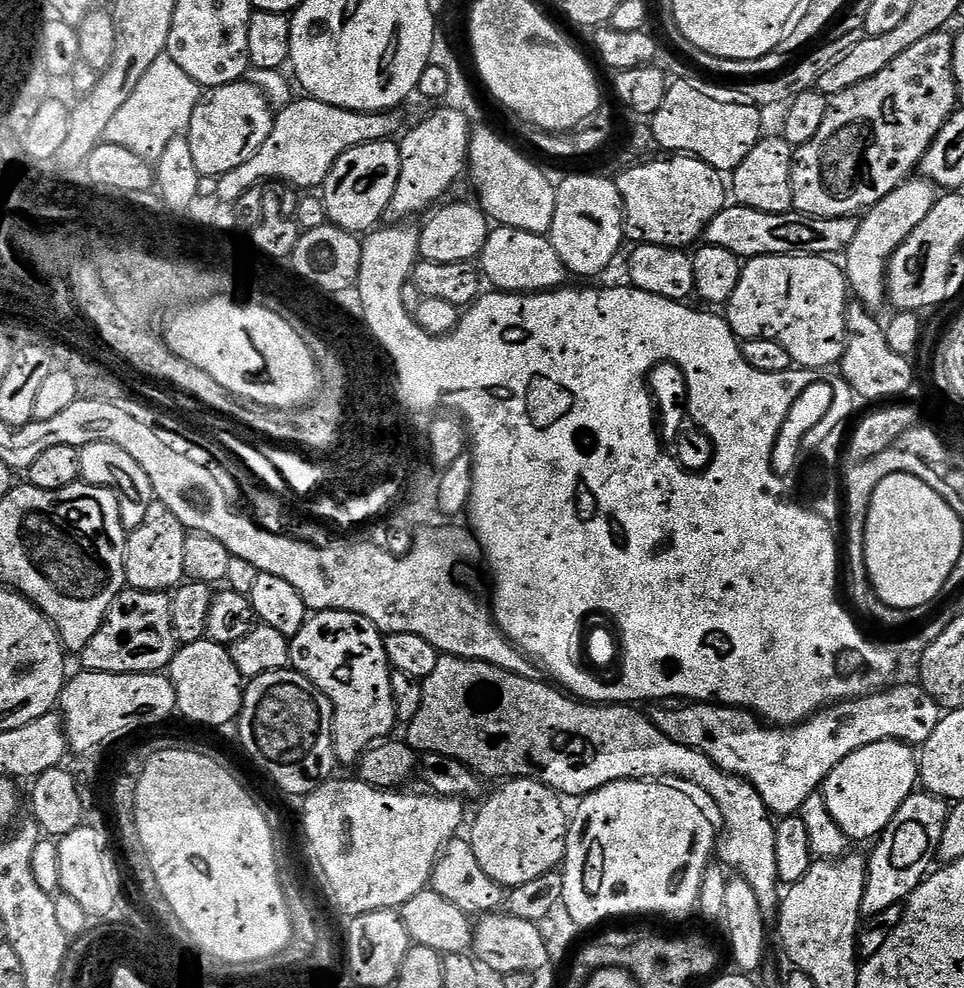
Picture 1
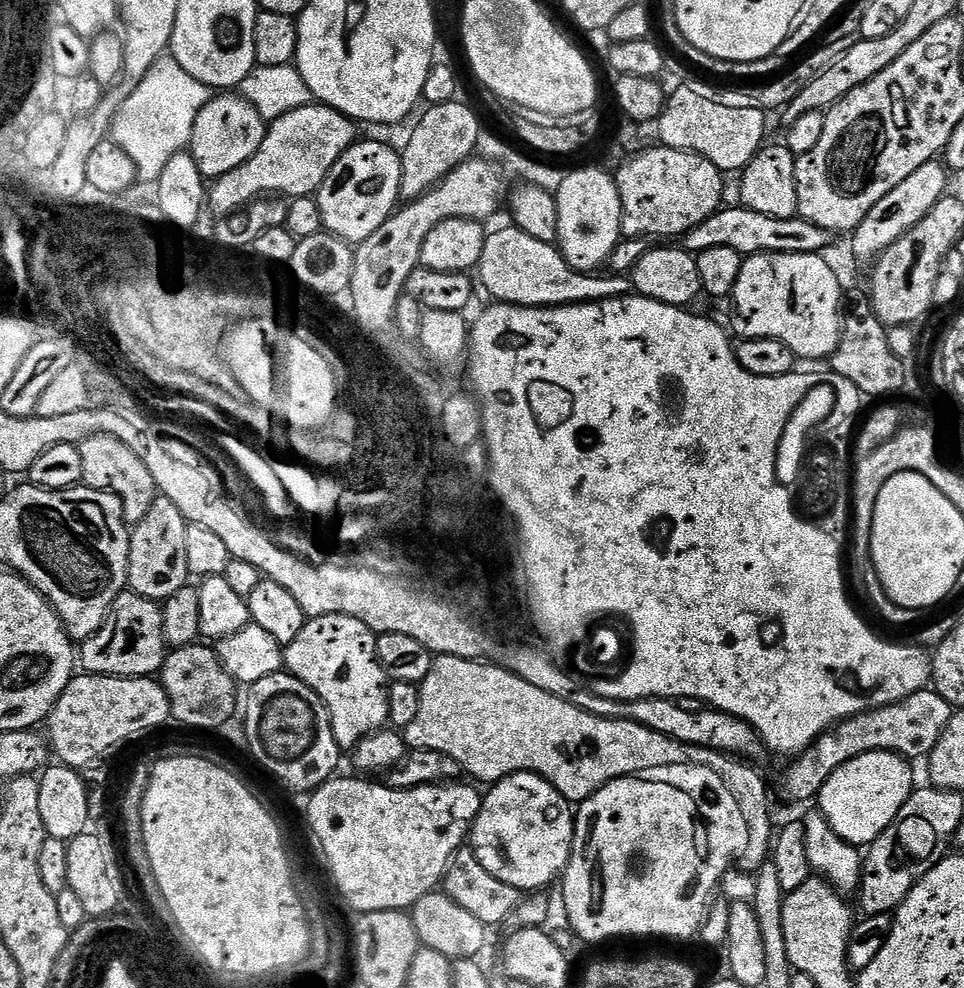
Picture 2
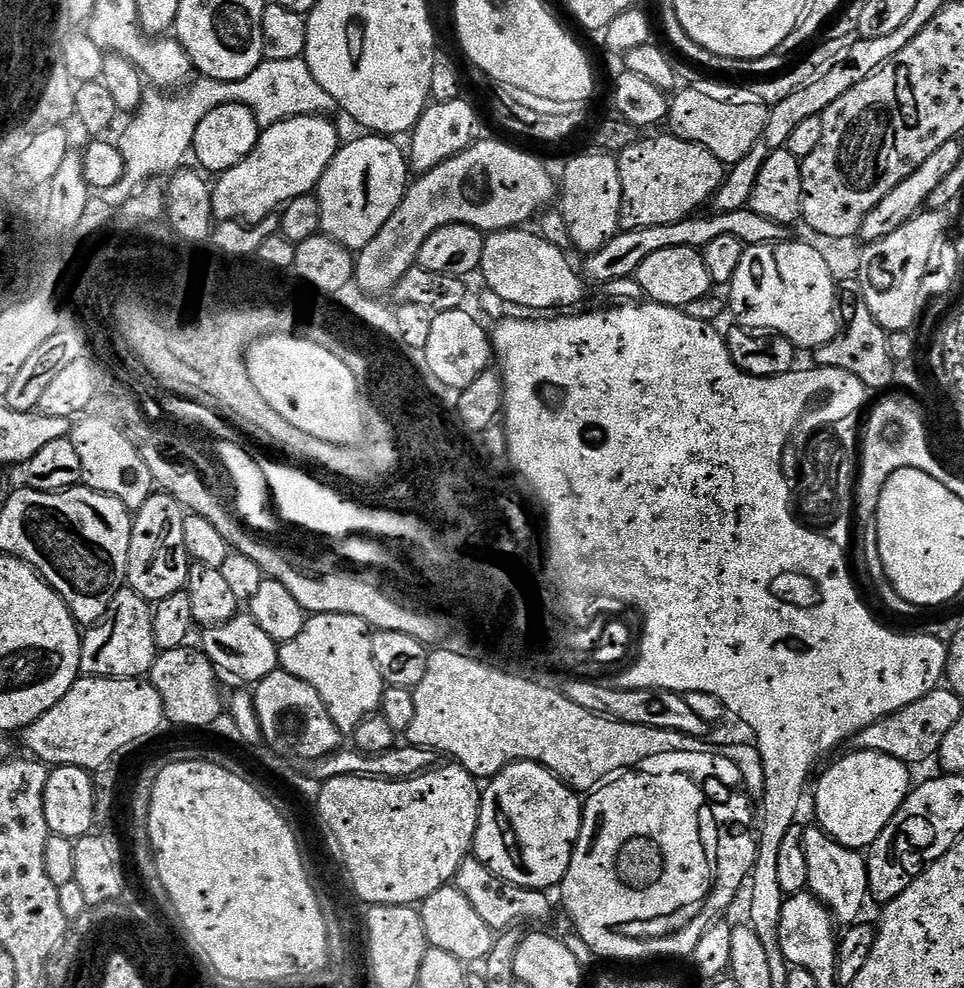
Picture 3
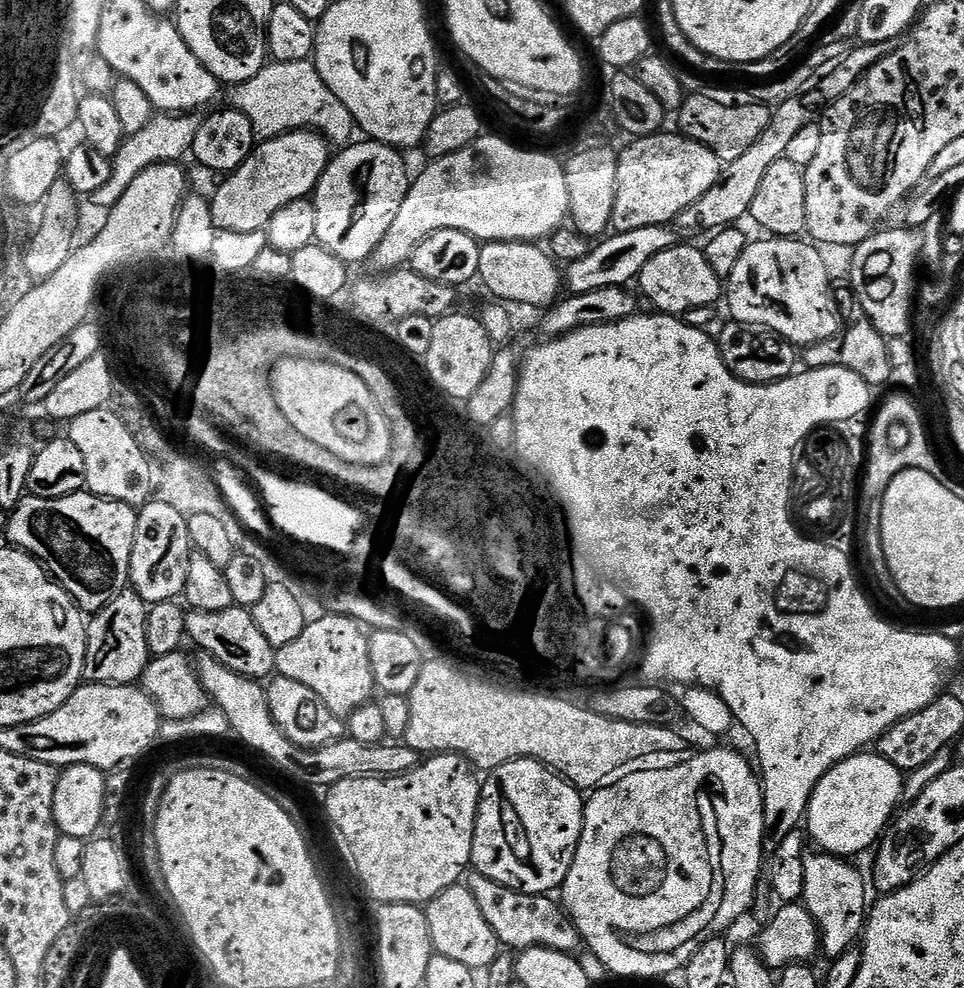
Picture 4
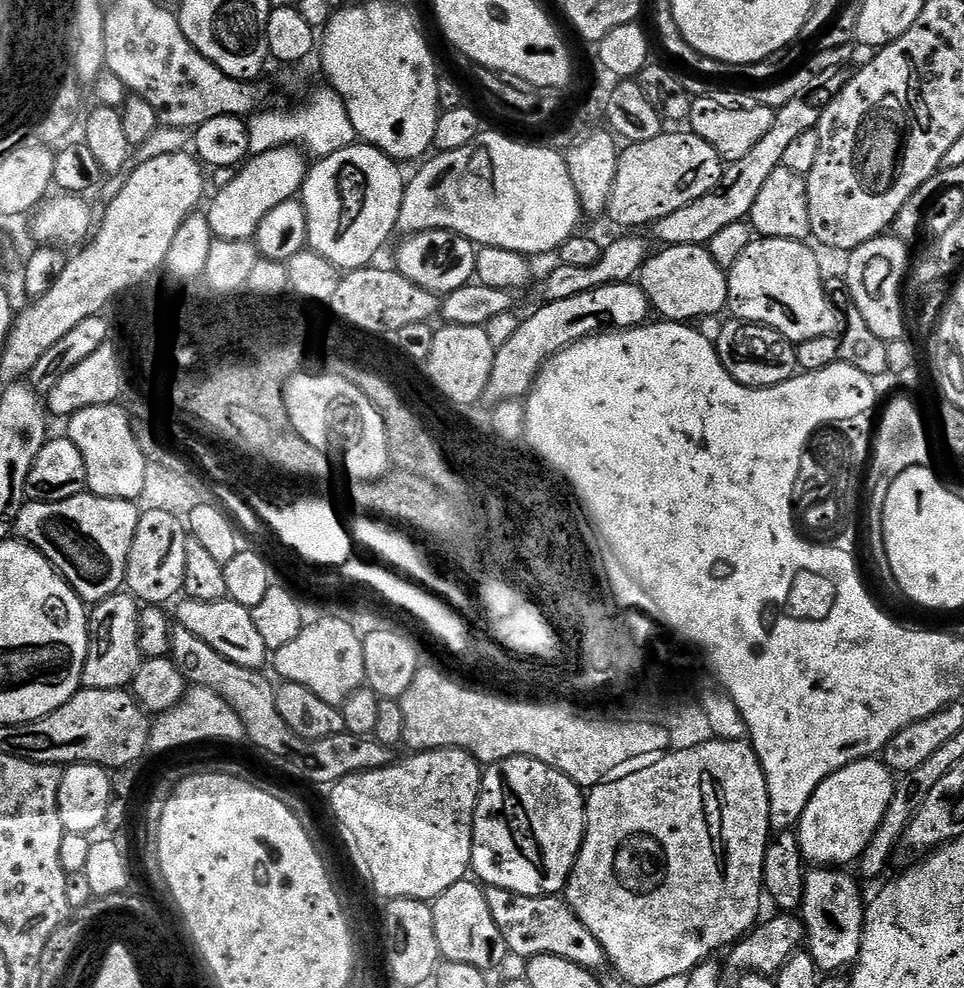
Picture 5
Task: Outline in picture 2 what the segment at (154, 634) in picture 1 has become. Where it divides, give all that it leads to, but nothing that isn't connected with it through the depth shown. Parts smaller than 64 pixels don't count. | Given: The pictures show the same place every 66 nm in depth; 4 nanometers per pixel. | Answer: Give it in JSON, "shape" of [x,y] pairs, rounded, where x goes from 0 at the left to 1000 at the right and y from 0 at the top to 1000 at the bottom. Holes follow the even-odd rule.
{"shape":[[[136,597],[126,599],[116,610],[106,635],[92,648],[86,649],[81,660],[82,675],[98,684],[161,685],[170,675],[172,663],[168,642],[169,620],[170,616],[163,608]]]}

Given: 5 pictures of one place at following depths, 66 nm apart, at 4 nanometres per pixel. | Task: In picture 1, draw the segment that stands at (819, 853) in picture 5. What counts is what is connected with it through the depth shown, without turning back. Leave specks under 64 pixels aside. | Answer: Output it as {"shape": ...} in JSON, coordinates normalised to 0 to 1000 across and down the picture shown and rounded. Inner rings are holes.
{"shape":[[[916,749],[886,759],[882,767],[873,767],[855,790],[853,801],[857,816],[861,816],[861,824],[865,824],[865,832],[869,832],[881,851],[904,851],[919,840],[936,812],[951,801],[953,788],[951,762],[932,749]]]}

